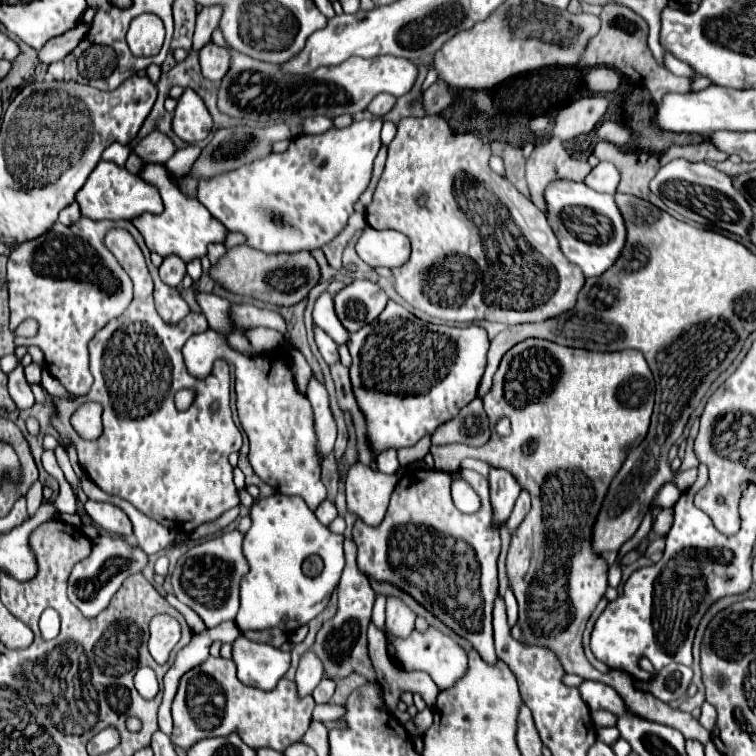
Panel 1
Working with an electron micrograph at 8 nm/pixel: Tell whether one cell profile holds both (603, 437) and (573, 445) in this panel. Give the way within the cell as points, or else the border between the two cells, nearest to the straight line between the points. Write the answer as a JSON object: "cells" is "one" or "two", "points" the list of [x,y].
{"cells":"one","points":[[588,440]]}

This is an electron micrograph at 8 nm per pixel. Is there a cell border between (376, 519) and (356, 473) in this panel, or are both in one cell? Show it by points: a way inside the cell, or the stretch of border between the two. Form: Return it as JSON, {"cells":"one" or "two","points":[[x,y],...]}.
{"cells":"one","points":[[363,497]]}

